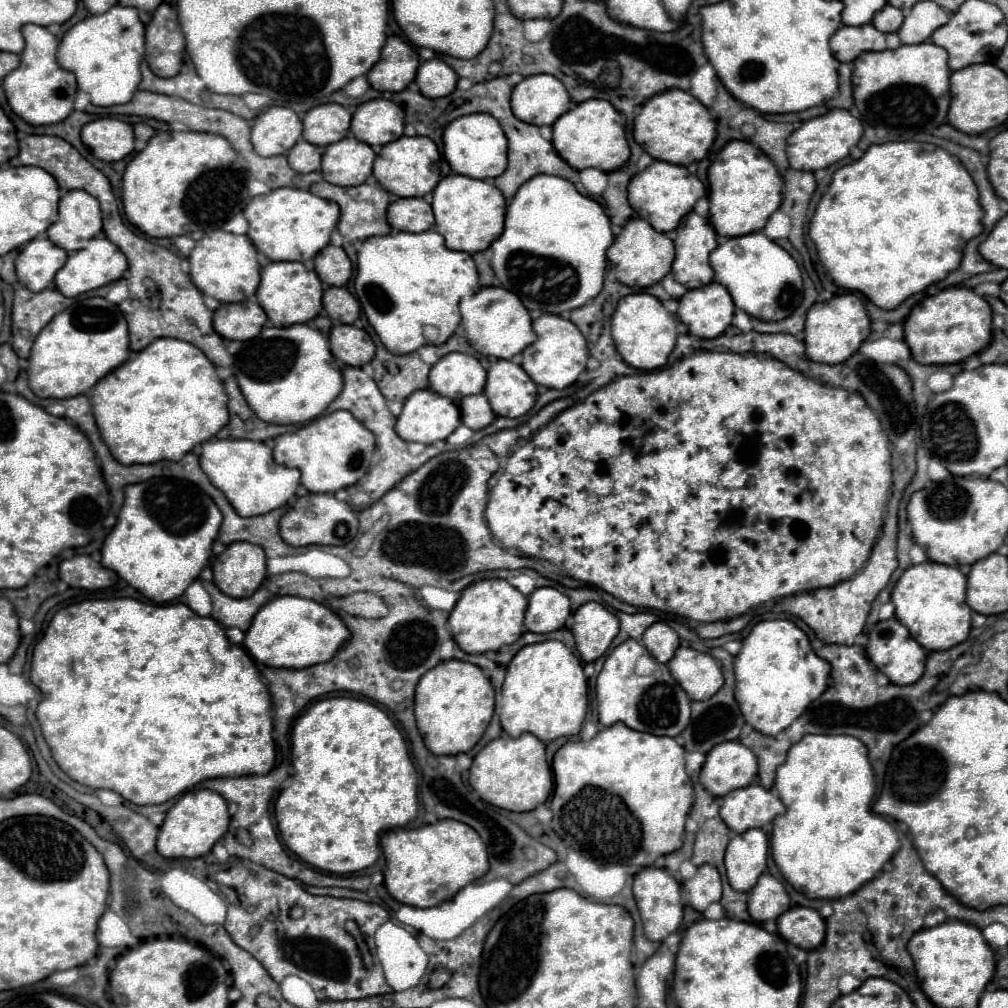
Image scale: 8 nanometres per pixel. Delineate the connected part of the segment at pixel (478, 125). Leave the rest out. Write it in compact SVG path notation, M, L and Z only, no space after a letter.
M468 114L452 120L444 130L444 156L456 174L470 178L496 178L506 170L508 140L500 130L500 124L490 114Z

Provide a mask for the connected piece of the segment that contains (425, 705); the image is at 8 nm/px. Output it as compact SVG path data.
M440 662L420 678L414 714L424 744L432 754L456 756L460 752L470 752L482 738L494 714L494 688L484 672L470 662Z

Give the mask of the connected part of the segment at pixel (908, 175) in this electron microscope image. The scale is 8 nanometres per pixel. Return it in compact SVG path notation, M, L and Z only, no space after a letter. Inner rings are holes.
M886 142L886 144L874 144L874 146L870 146L860 160L856 160L852 164L846 164L846 166L842 166L842 168L838 168L834 172L832 184L830 184L828 192L822 196L822 200L820 200L816 212L814 212L812 220L810 220L808 234L810 234L812 242L816 244L820 262L824 264L824 268L828 270L828 274L832 276L832 280L834 280L834 284L838 288L862 292L878 308L882 308L882 310L894 310L906 298L910 298L912 294L922 292L924 288L928 288L934 282L944 280L952 270L956 270L960 266L966 242L982 232L982 224L980 224L982 216L984 216L984 210L982 210L982 206L978 202L978 188L976 188L972 176L968 174L968 170L958 162L958 158L954 160L946 150L938 150L938 148L928 146L928 144L918 144L918 142Z

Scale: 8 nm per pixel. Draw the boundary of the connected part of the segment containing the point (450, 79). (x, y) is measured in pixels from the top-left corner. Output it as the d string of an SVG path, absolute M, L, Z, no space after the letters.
M440 58L422 62L416 74L416 84L426 98L442 98L448 96L456 88L456 72L442 62Z

